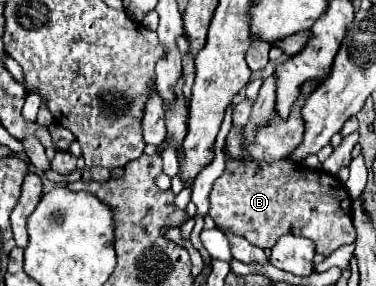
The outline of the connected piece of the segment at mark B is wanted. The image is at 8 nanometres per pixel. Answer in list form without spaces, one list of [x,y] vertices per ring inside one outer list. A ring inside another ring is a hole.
[[[226,162],[224,174],[212,184],[210,212],[222,232],[240,234],[250,244],[270,250],[282,234],[296,234],[316,242],[316,252],[328,256],[342,244],[356,240],[352,198],[344,184],[324,172],[296,166],[296,162]]]

